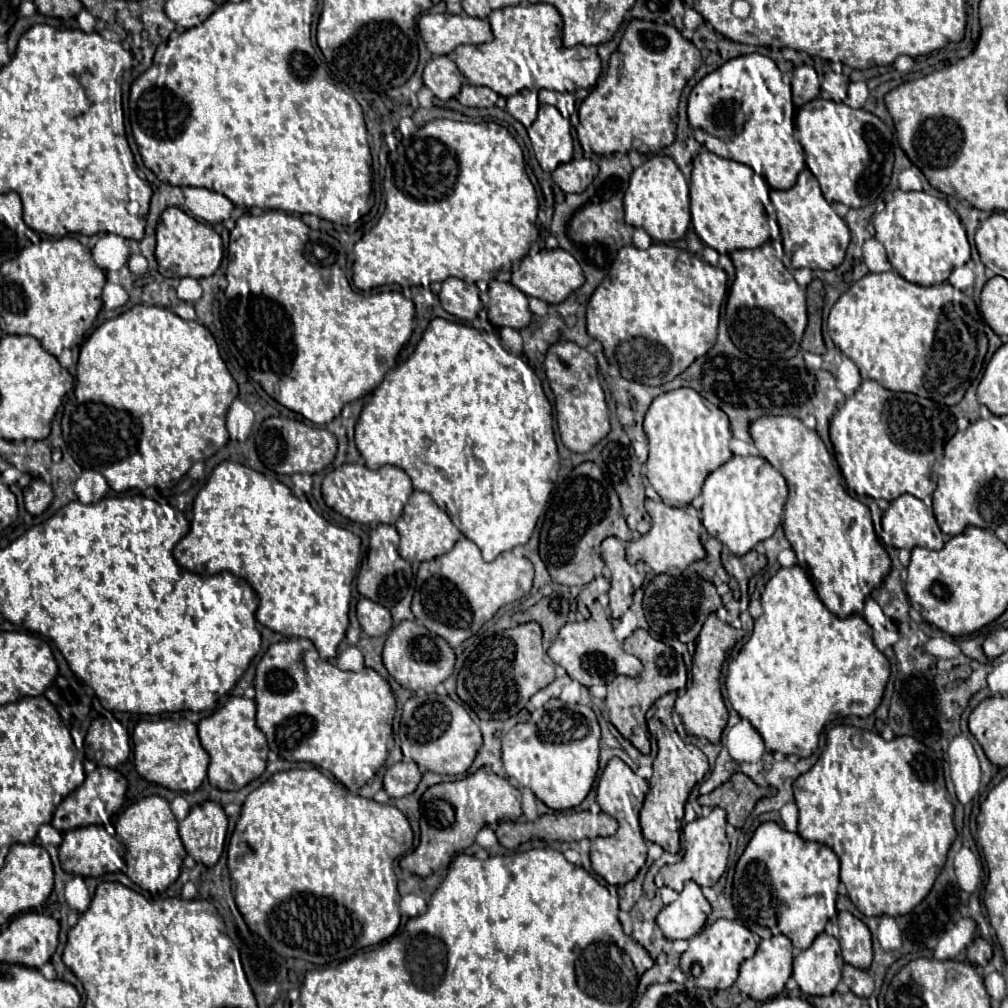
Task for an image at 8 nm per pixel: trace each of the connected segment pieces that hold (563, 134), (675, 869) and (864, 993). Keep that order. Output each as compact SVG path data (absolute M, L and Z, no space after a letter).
M542 104L538 118L528 128L536 160L542 170L554 172L556 166L572 160L572 136L570 122L554 106Z
M714 808L708 816L696 818L694 822L684 826L684 840L686 852L678 864L666 864L660 870L662 886L680 892L688 880L694 880L698 886L714 886L726 870L728 864L728 838L726 838L726 812L722 808Z
M846 964L846 966L844 966L842 980L844 980L844 984L846 984L856 996L868 998L868 996L872 996L872 992L874 992L874 980L870 978L870 974L868 974L866 970L858 970L858 968Z

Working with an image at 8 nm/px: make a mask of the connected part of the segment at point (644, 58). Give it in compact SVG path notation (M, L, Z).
M634 18L622 36L618 50L610 56L610 66L606 78L600 86L596 86L588 98L578 109L579 124L576 127L577 137L586 154L614 154L614 152L630 152L638 150L640 154L654 154L674 142L676 134L676 118L678 118L678 100L686 82L700 68L700 52L698 48L686 40L674 26L656 24L648 20Z

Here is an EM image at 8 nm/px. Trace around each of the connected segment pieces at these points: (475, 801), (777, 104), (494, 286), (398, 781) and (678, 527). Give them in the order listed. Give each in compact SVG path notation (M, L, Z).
M482 766L478 772L462 778L462 780L442 782L442 784L430 786L422 794L422 798L420 798L420 844L410 856L404 856L400 860L402 870L408 870L408 872L418 874L418 876L430 876L432 872L444 870L450 866L454 856L458 856L462 850L466 850L468 846L474 844L474 838L482 826L498 822L498 820L518 820L522 816L522 806L520 806L522 794L520 794L520 790L514 788L508 782L508 778L500 778L494 772L488 772L484 768L488 768L488 766Z
M762 54L738 56L702 78L688 98L688 120L692 130L704 130L720 144L712 148L722 158L750 166L756 174L766 178L771 189L788 190L794 186L800 170L804 168L804 150L794 138L795 106L792 101L791 76L780 72L774 60Z
M492 280L488 294L488 318L494 326L510 326L514 330L520 330L530 324L532 312L528 308L528 296L522 294L516 286L512 286L510 282Z
M398 762L384 774L384 790L390 798L402 798L416 790L422 774L416 762Z
M646 500L646 510L652 518L652 528L648 534L640 536L638 540L632 540L626 548L626 558L630 564L636 564L638 560L648 564L656 574L670 574L678 576L682 574L694 560L702 560L706 556L702 544L700 544L700 512L692 506L688 508L670 508L664 502Z

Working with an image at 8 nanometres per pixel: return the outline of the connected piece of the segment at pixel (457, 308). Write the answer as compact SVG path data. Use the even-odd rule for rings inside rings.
M458 278L444 280L442 290L440 290L438 296L440 296L442 308L448 314L452 314L460 320L466 320L466 322L472 322L478 316L478 312L482 310L478 290L468 286L466 282L462 282Z

